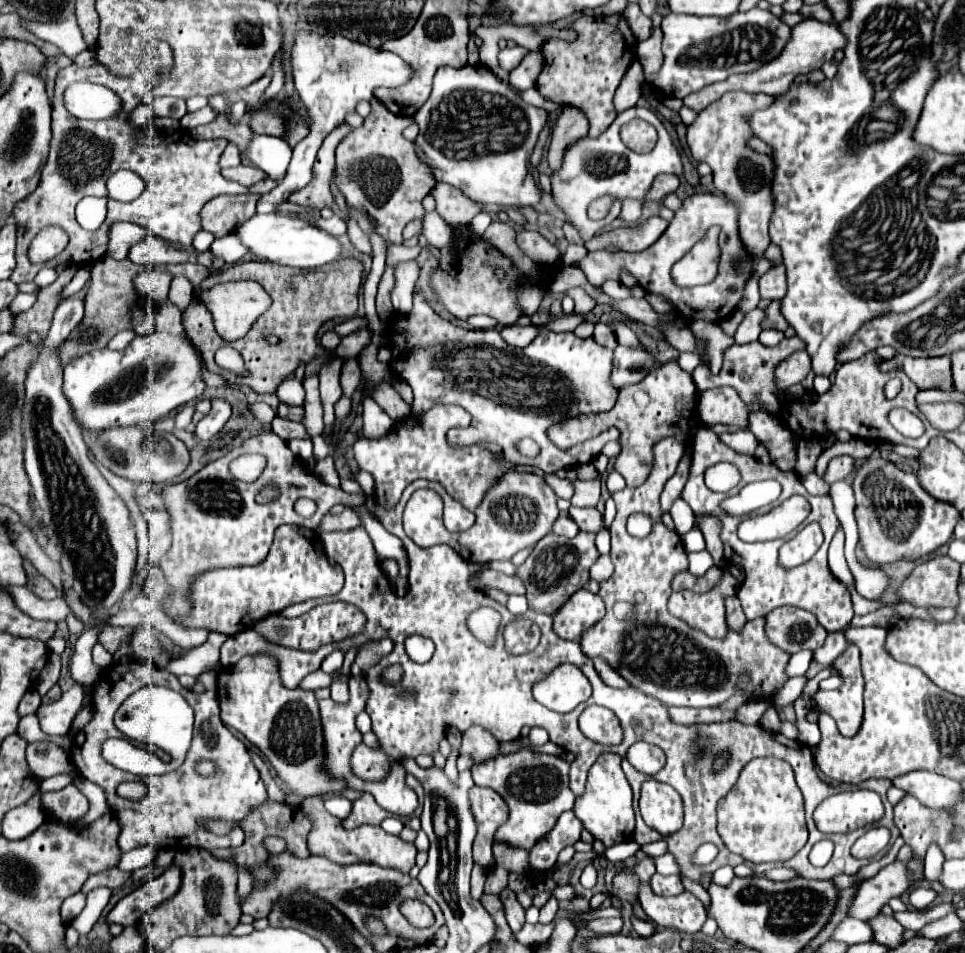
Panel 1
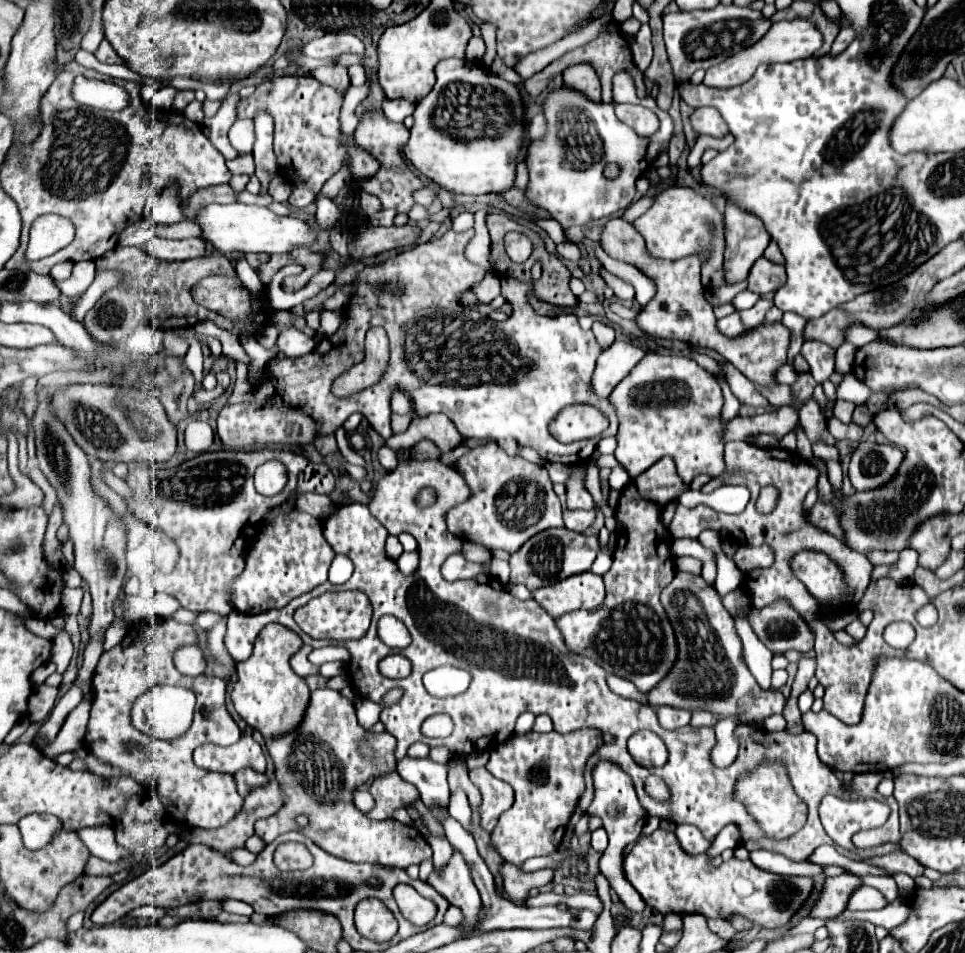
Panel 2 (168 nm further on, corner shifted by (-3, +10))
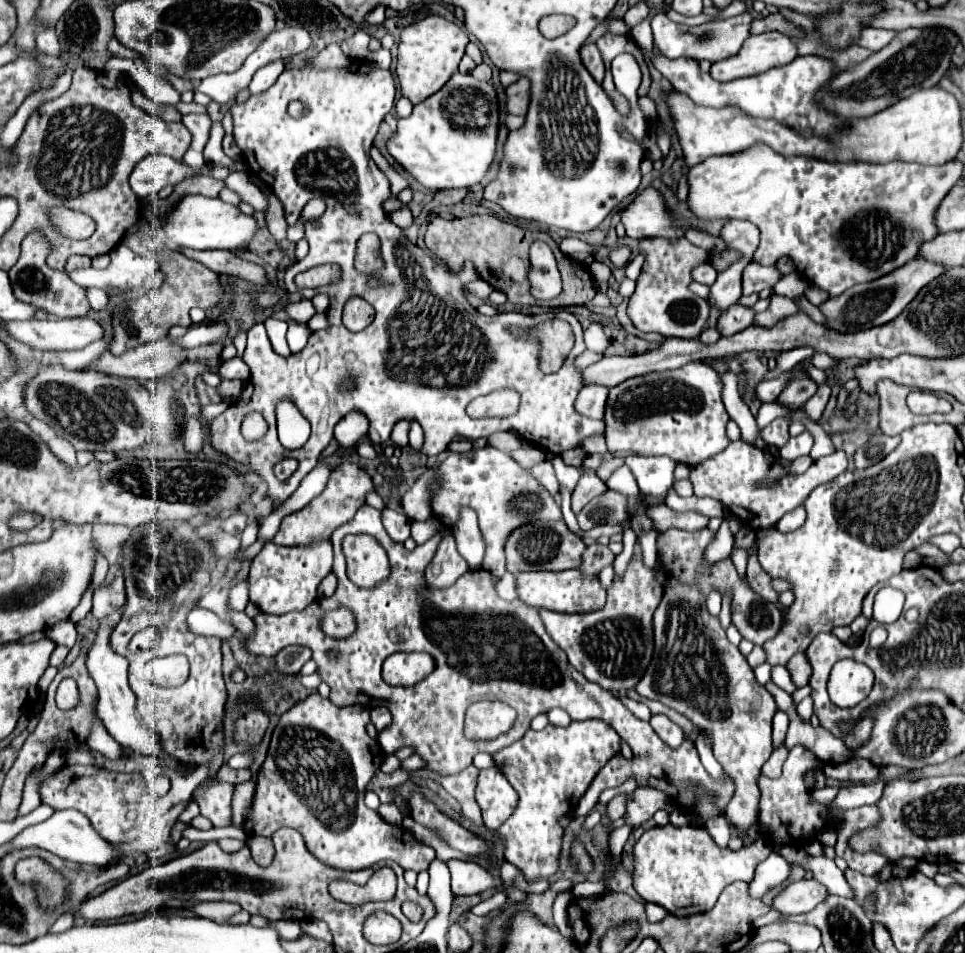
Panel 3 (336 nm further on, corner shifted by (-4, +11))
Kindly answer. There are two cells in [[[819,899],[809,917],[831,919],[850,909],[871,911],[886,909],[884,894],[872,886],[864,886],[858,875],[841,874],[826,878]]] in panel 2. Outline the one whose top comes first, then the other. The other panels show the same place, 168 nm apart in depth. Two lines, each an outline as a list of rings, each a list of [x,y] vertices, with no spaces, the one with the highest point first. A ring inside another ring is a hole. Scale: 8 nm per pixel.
[[[841,874],[826,878],[819,899],[815,902],[809,917],[831,919],[847,910],[851,893],[863,886],[858,875]]]
[[[860,886],[851,893],[847,909],[852,911],[871,911],[886,909],[888,900],[884,894],[872,886]]]

